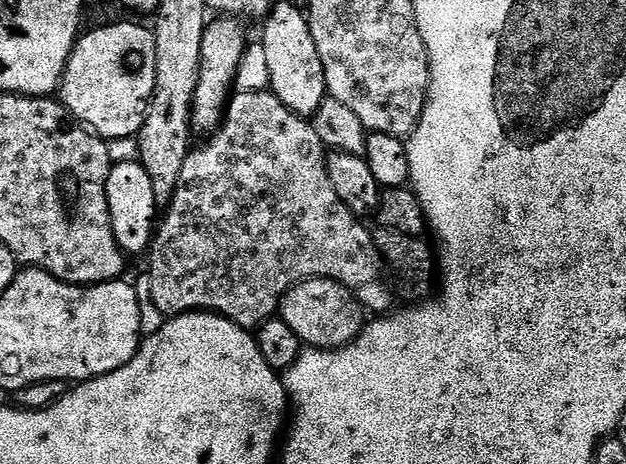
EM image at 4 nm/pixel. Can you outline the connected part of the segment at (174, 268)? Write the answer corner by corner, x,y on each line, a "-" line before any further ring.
269,91
257,93
235,92
231,96
225,114
220,122
220,128
213,134
207,145
191,148
184,163
180,167
178,186
174,191
174,197
170,204
165,206
166,218
161,218
156,229
156,236
151,240
148,250
150,257
150,302
155,305
164,315
177,315
179,313
218,313
226,317
232,323
236,323
241,329
247,331
257,330
258,326
264,324
269,317
278,312
278,305
282,297
291,287
299,281
306,281
310,277
319,277
340,283
354,294
356,300
362,304
363,310
374,315
386,315
391,312
390,293
382,286
384,273
380,268
378,249
374,246
374,238
371,230
361,225
359,218
351,209
336,195
332,188
332,181
328,179
326,171
327,150
324,148
320,135
316,135
313,124
307,118
299,117
297,113
291,112
280,103
280,99

